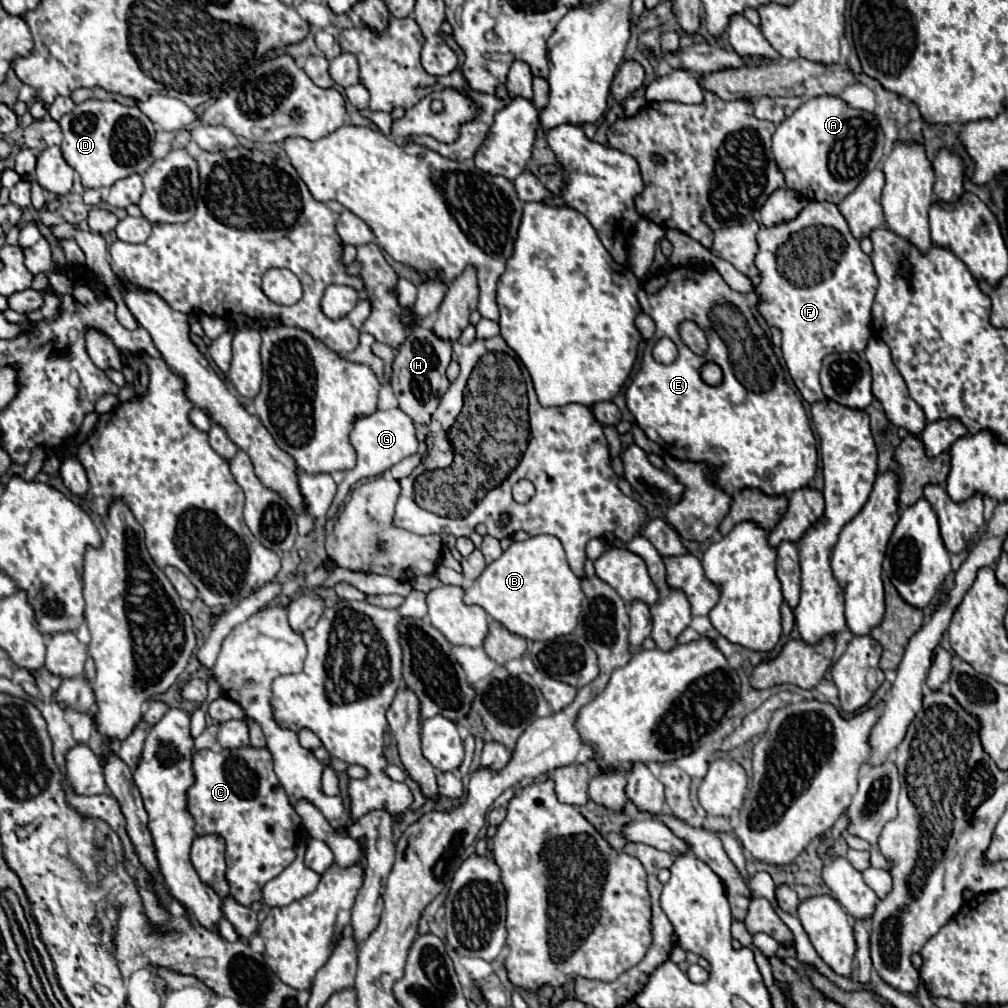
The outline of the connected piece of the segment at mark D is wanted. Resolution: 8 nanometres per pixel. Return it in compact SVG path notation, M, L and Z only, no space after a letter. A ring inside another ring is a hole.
M88 99L78 103L74 111L60 119L64 135L62 155L66 163L80 173L84 187L112 187L118 179L126 179L134 173L142 175L154 161L150 157L150 125L152 123L138 107L124 107L116 101Z

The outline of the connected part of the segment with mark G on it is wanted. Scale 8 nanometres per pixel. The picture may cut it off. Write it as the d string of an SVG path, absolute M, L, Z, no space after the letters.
M388 409L388 411L374 411L372 415L358 417L354 423L354 429L350 433L350 441L358 453L356 467L350 469L360 479L364 477L376 477L390 467L394 467L398 461L414 455L418 451L418 439L414 433L412 419L402 409Z

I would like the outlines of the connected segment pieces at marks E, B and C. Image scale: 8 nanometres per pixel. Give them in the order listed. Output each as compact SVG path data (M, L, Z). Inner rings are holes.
M708 265L708 269L676 267L670 273L650 277L646 283L642 283L638 291L638 301L642 305L642 311L656 321L656 333L644 349L642 369L626 389L626 405L634 415L636 425L646 433L646 437L658 443L674 459L694 463L704 461L708 465L708 477L724 493L734 495L742 491L742 487L756 487L768 495L790 495L796 489L806 487L816 473L816 439L812 435L810 421L800 399L784 381L784 371L772 351L768 337L752 315L752 309L758 305L758 297L742 295L730 289L720 277L720 273L712 265ZM706 303L714 303L708 313L708 325ZM684 321L694 321L706 333L708 351L702 357L694 355L680 339L678 327ZM660 337L672 339L678 347L678 357L672 365L656 363L650 353L652 343L656 343ZM706 361L714 361L724 373L722 383L716 387L704 383L700 377L700 371ZM710 445L722 447L724 451L710 451Z
M536 535L520 543L514 541L496 561L486 565L486 569L476 581L466 585L466 595L464 595L466 605L484 607L484 611L492 619L502 623L508 631L530 641L546 641L546 639L556 639L558 635L572 633L578 623L582 599L584 593L580 589L580 579L570 571L562 543L554 535Z
M252 745L220 753L202 749L192 759L196 783L188 791L188 811L196 821L196 833L206 835L214 831L226 839L226 881L230 895L248 907L262 901L262 887L296 859L294 845L302 829L302 819L288 803L272 765L268 747Z

